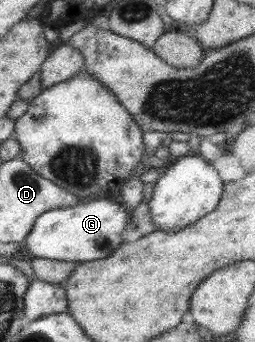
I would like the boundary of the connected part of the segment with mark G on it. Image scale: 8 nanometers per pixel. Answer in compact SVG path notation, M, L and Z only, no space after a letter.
M109 198L94 199L86 204L56 208L38 218L31 234L25 239L30 254L38 258L86 262L108 258L123 244L122 234L132 220L131 210L124 203Z

